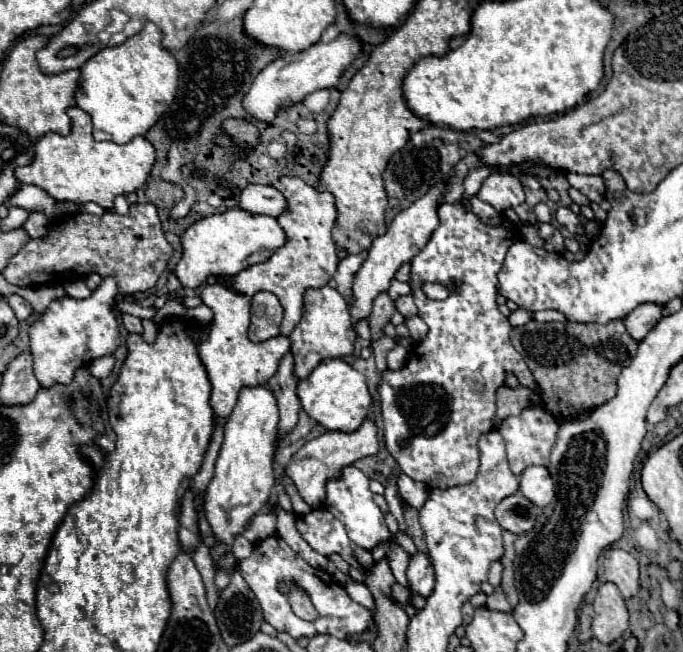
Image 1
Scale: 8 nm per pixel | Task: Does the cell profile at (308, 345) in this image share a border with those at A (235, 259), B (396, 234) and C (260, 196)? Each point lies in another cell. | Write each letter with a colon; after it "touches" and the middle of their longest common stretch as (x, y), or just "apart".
A: apart
B: touches (349, 316)
C: apart

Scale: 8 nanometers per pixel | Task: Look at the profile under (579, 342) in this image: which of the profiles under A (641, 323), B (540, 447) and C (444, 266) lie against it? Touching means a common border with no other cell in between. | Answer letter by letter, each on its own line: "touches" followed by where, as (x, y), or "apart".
A: touches (628, 333)
B: touches (529, 407)
C: touches (524, 360)

